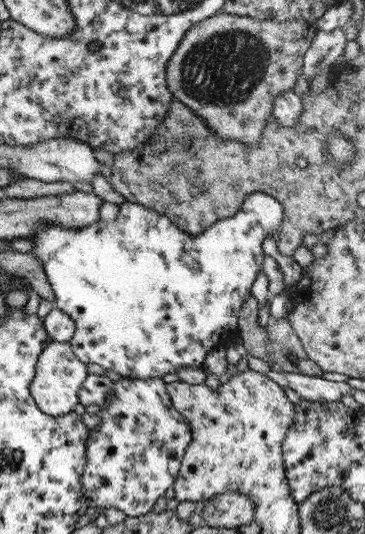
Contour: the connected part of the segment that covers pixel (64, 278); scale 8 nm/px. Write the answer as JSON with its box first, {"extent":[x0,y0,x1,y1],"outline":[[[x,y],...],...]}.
{"extent":[27,193,283,378],"outline":[[[250,193],[244,198],[244,201],[238,208],[238,211],[232,216],[223,220],[216,220],[209,224],[205,230],[199,234],[188,235],[184,230],[178,229],[164,214],[156,210],[150,210],[146,206],[134,202],[122,202],[119,205],[119,212],[116,219],[112,221],[95,221],[93,224],[84,227],[74,227],[68,229],[55,223],[43,223],[35,233],[31,233],[27,240],[34,243],[32,253],[42,264],[43,276],[47,277],[48,283],[54,294],[54,307],[68,314],[75,323],[75,330],[68,343],[74,357],[78,361],[85,363],[96,363],[104,370],[112,371],[122,378],[162,378],[166,374],[176,373],[180,367],[192,367],[201,369],[207,353],[215,350],[217,346],[228,346],[234,335],[238,332],[237,317],[241,305],[245,299],[251,295],[251,285],[256,274],[261,269],[263,262],[262,249],[260,244],[264,237],[273,236],[279,230],[283,216],[282,206],[269,195],[265,193]]]}

